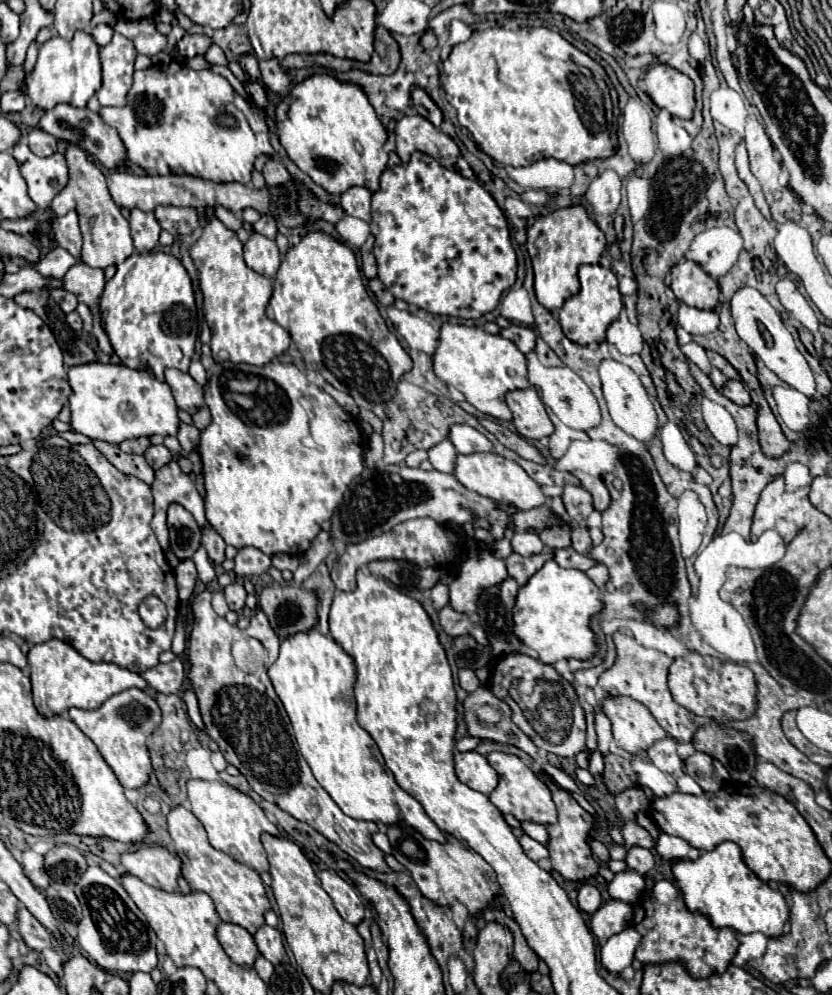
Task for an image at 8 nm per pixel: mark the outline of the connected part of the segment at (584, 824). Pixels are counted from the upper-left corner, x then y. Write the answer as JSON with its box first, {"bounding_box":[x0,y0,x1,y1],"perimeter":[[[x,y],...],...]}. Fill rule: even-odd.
{"bounding_box":[536,768,600,882],"perimeter":[[[542,768],[536,770],[536,776],[550,788],[552,792],[552,800],[558,808],[558,822],[556,824],[548,824],[548,852],[550,852],[550,862],[552,862],[552,870],[558,872],[564,880],[572,880],[572,882],[586,882],[592,876],[598,874],[600,864],[594,860],[592,850],[588,846],[588,836],[590,836],[590,828],[592,828],[592,816],[574,800],[574,796],[570,792],[566,792],[564,788],[560,788]]]}

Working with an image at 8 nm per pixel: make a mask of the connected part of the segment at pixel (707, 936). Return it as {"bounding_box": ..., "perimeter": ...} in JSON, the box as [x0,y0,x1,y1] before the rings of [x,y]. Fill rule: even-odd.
{"bounding_box":[632,880,740,978],"perimeter":[[[668,880],[656,882],[650,896],[634,906],[632,922],[642,936],[642,942],[636,948],[638,962],[642,962],[644,966],[682,962],[692,978],[724,974],[740,946],[738,936],[732,928],[714,928],[706,916],[690,912],[682,900],[680,890]]]}

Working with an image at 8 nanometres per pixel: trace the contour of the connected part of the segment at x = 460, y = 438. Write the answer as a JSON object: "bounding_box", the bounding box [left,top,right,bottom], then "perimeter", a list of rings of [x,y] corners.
{"bounding_box":[448,424,492,454],"perimeter":[[[454,424],[450,428],[448,440],[454,444],[454,448],[460,454],[472,454],[472,452],[492,452],[492,444],[490,440],[478,432],[472,426],[464,426],[464,424]]]}

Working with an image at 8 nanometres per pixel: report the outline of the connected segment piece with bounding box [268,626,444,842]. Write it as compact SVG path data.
M316 626L284 638L280 656L268 668L268 676L290 716L300 752L308 760L314 778L346 816L382 824L404 822L424 838L444 842L444 834L428 818L420 802L396 784L394 774L382 762L376 742L358 724L354 698L356 664L334 638L324 636Z

